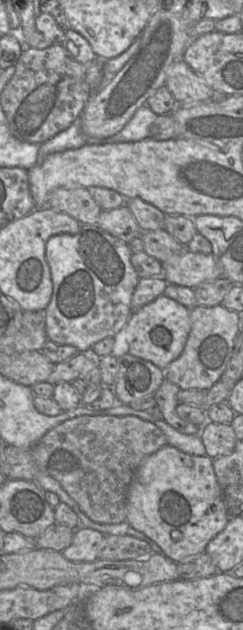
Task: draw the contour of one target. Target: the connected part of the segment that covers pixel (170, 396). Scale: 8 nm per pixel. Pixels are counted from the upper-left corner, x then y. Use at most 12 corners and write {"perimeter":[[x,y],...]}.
{"perimeter":[[165,379],[155,392],[163,420],[180,433],[199,435],[202,427],[176,412],[180,388]]}

